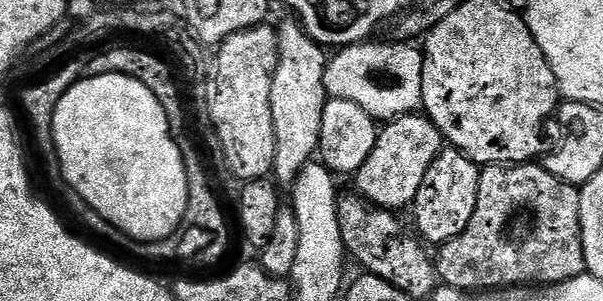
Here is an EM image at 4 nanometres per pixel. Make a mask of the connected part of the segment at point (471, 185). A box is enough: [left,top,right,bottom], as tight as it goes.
[412,147,482,247]

